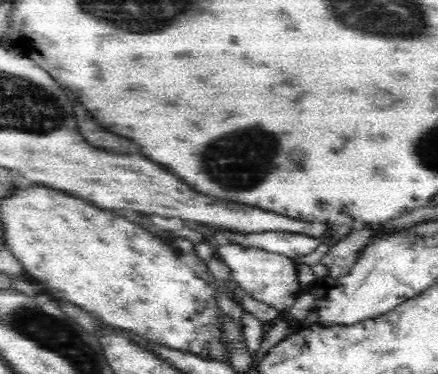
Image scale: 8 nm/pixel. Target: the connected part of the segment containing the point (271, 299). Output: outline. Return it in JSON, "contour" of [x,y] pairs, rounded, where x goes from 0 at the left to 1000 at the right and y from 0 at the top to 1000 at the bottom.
{"contour":[[[509,647],[493,668],[493,687],[521,709],[534,749],[550,759],[550,770],[575,797],[623,818],[639,840],[662,829],[689,781],[680,757],[678,706],[669,690],[651,679]]]}

